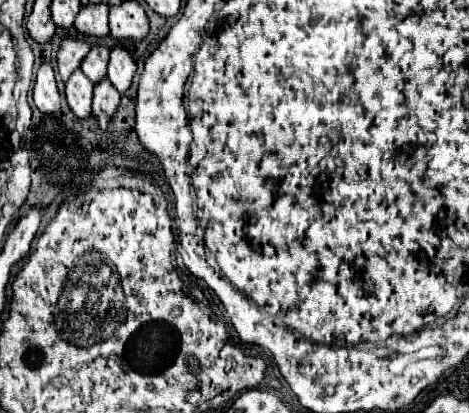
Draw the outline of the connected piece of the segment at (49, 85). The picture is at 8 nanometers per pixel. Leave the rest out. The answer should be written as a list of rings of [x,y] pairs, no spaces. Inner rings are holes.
[[[43,63],[37,71],[35,85],[33,85],[33,101],[41,113],[59,113],[61,111],[61,105],[59,105],[61,97],[57,91],[51,63]]]

